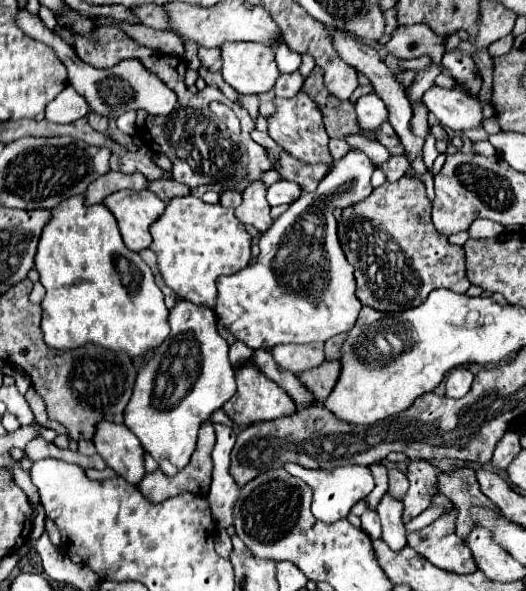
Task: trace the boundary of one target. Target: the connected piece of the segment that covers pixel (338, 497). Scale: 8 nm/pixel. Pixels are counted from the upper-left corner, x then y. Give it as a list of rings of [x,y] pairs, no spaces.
[[[285,463],[283,469],[289,471],[293,477],[303,479],[313,489],[311,511],[323,523],[333,523],[333,521],[339,521],[339,519],[347,517],[349,509],[357,501],[367,497],[373,491],[373,487],[375,487],[371,471],[367,467],[363,467],[363,465],[343,465],[343,467],[327,471],[327,469],[305,469],[305,467],[297,465],[297,463]]]

